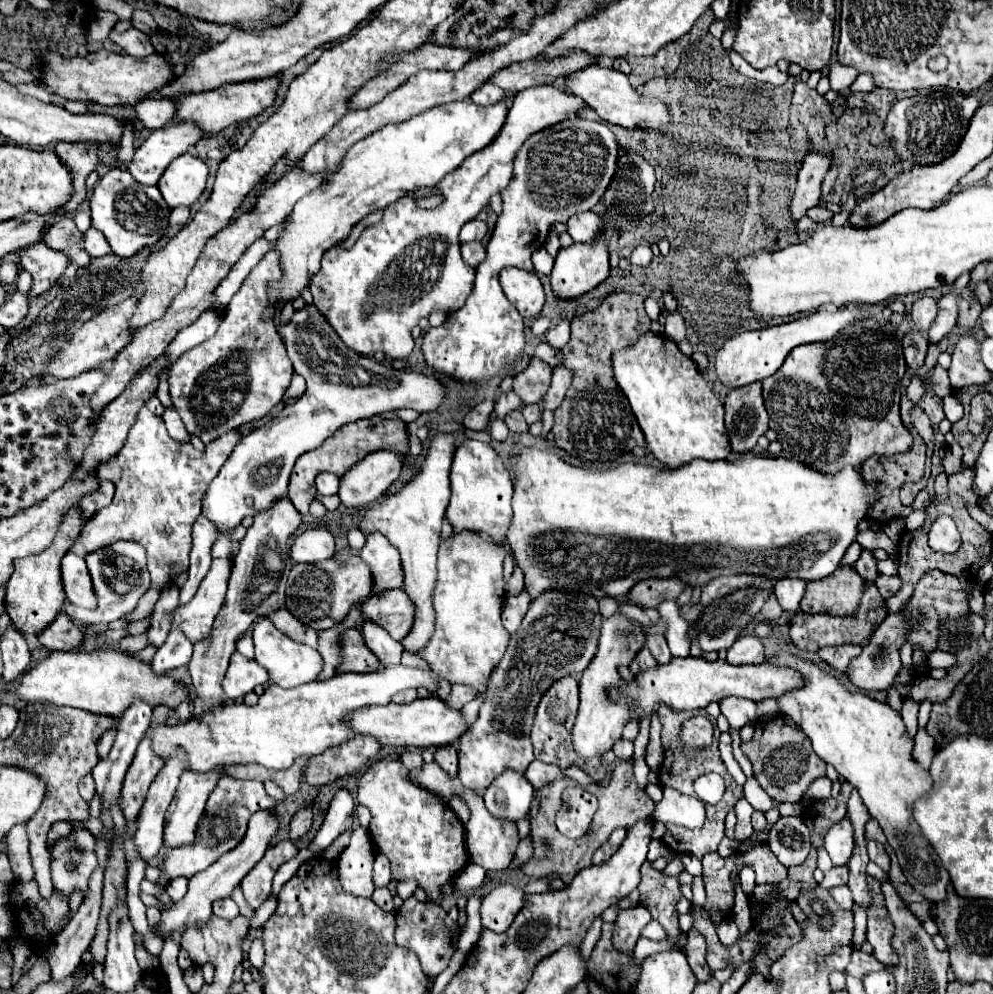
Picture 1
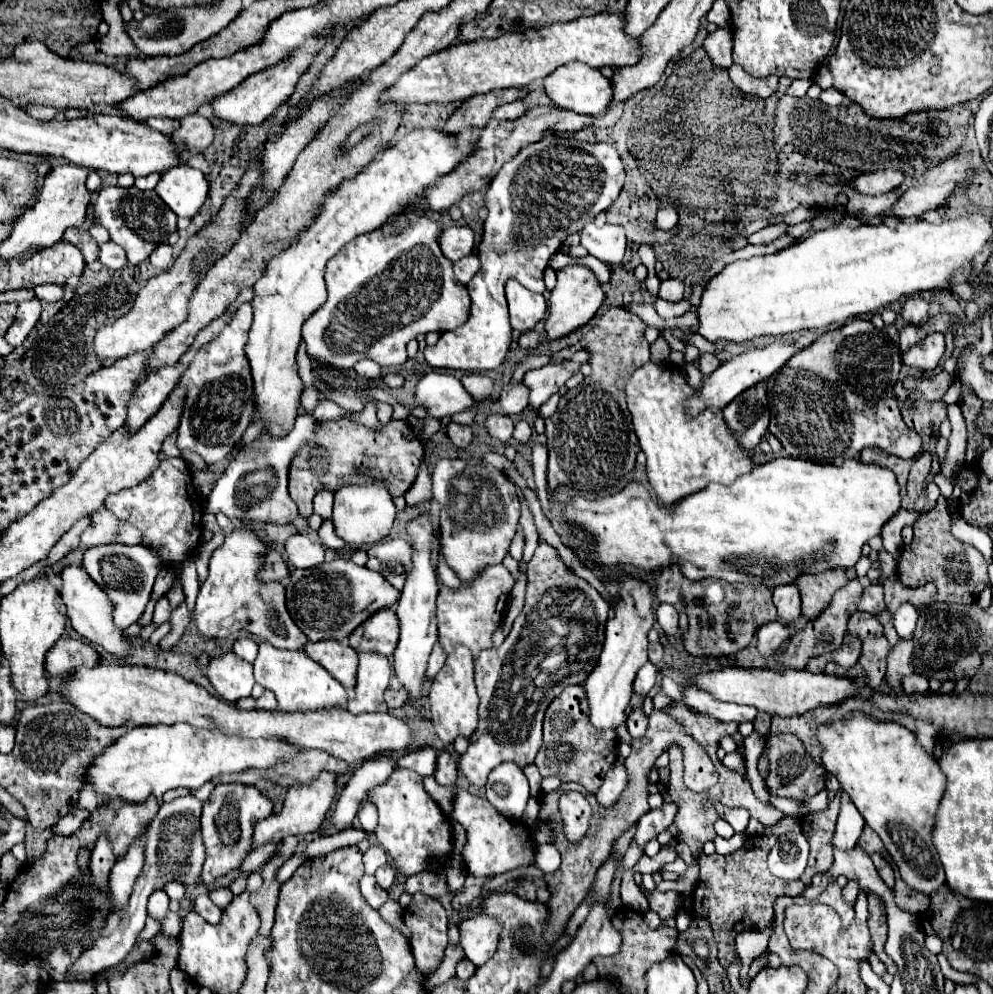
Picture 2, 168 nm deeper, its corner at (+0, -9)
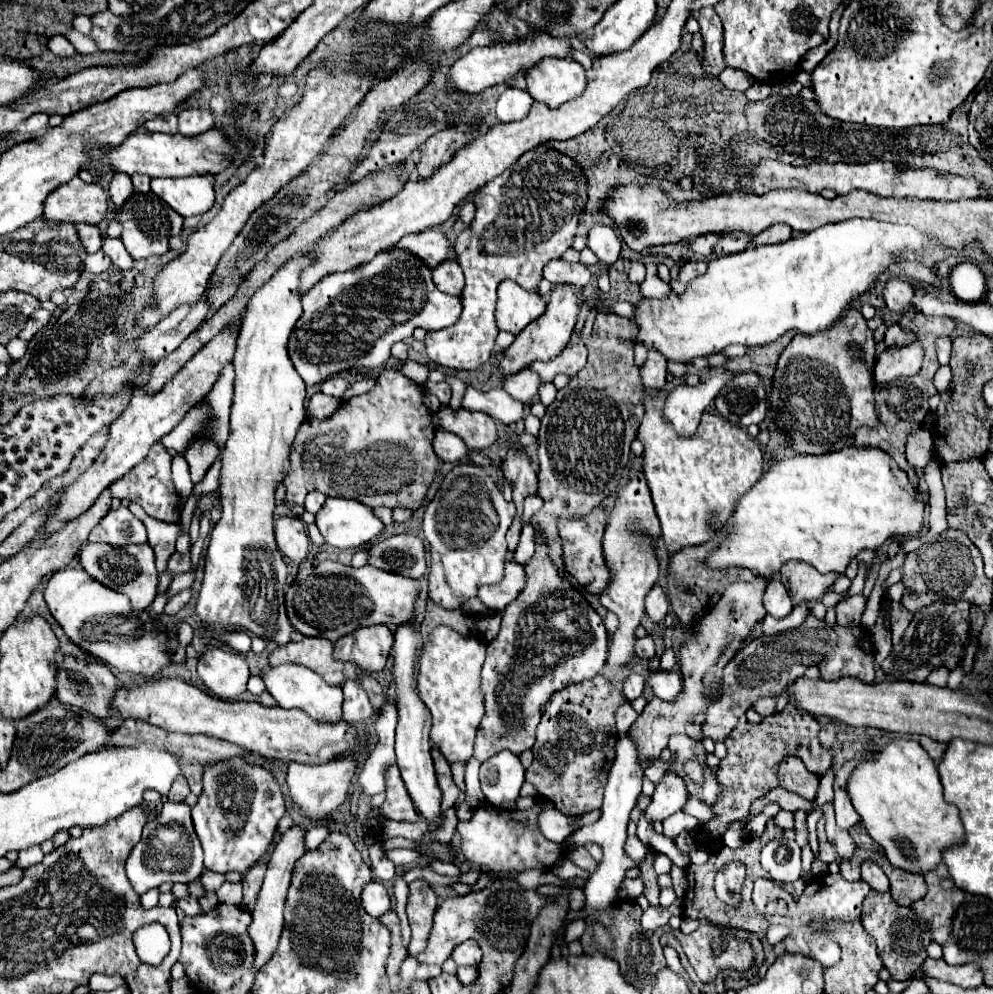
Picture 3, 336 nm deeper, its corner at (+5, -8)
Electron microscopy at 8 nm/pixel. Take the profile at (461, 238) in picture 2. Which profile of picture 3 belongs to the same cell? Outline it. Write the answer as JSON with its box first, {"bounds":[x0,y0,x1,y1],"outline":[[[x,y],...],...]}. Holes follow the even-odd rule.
{"bounds":[396,230,450,266],"outline":[[[424,230],[418,234],[404,236],[396,246],[404,246],[404,250],[412,250],[418,258],[424,258],[428,266],[438,266],[450,256],[450,240],[440,230]]]}

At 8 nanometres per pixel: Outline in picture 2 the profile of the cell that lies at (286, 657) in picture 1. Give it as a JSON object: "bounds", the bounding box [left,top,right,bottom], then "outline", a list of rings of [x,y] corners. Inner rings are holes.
{"bounds":[253,643,347,711],"outline":[[[271,643],[259,645],[259,655],[253,663],[255,667],[255,681],[273,691],[281,711],[311,711],[311,709],[331,709],[331,707],[345,707],[347,705],[347,691],[343,689],[329,671],[325,671],[319,663],[309,659],[303,651],[285,651],[277,649]]]}

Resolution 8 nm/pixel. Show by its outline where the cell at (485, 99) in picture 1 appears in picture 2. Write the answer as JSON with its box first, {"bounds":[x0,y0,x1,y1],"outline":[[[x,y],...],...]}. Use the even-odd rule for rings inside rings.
{"bounds":[493,99,527,121],"outline":[[[517,99],[513,103],[507,103],[507,105],[501,105],[495,109],[493,113],[493,119],[499,119],[499,121],[505,121],[505,119],[517,119],[521,115],[527,113],[527,105],[523,99]]]}

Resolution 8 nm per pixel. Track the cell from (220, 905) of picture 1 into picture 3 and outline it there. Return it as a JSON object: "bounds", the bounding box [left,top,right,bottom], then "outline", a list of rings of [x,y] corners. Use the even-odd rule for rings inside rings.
{"bounds":[178,898,202,916],"outline":[[[184,898],[184,900],[178,902],[178,906],[184,910],[186,916],[198,916],[198,914],[202,914],[202,908],[200,908],[200,904],[198,904],[196,898]]]}

